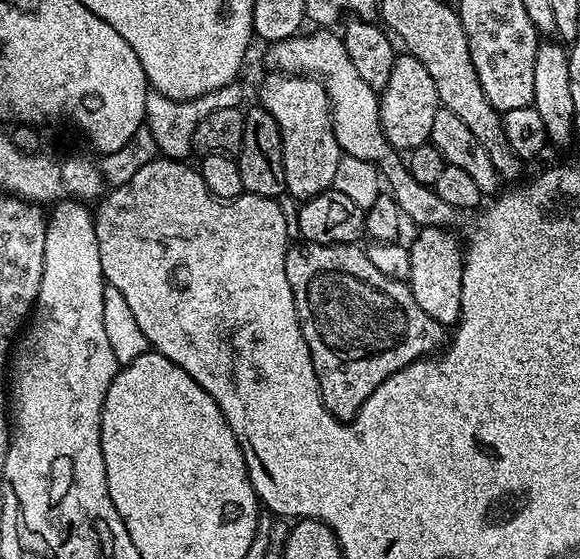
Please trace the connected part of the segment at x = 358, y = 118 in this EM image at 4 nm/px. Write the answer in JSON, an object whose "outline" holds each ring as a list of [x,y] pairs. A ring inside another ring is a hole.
{"outline":[[[318,29],[316,33],[289,37],[286,40],[271,42],[264,55],[267,70],[287,76],[312,76],[325,87],[330,100],[330,118],[333,121],[333,134],[337,145],[345,156],[364,159],[377,165],[384,164],[386,153],[393,149],[383,135],[379,119],[379,94],[368,86],[358,74],[341,36],[330,29]]]}

